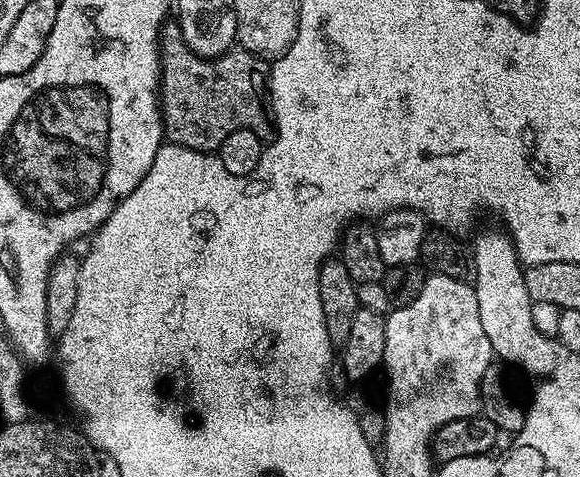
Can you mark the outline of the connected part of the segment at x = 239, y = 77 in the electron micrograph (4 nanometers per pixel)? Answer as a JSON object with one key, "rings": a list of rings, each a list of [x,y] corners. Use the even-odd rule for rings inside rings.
{"rings":[[[164,22],[159,36],[159,110],[163,117],[163,133],[168,143],[194,151],[218,152],[221,141],[237,129],[249,129],[264,141],[276,130],[269,110],[269,63],[242,49],[232,49],[215,59],[201,59],[185,45],[178,22]]]}

